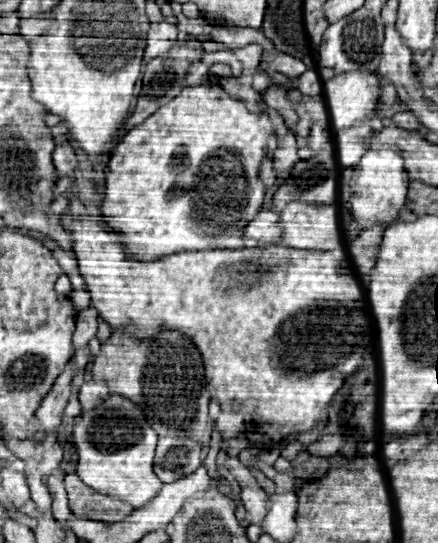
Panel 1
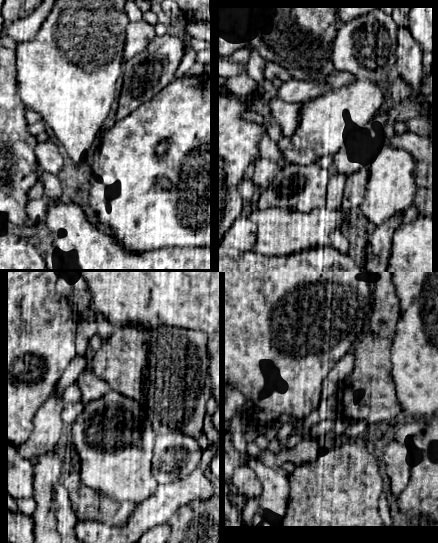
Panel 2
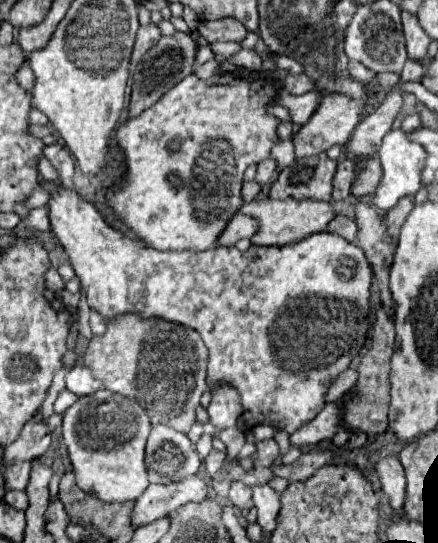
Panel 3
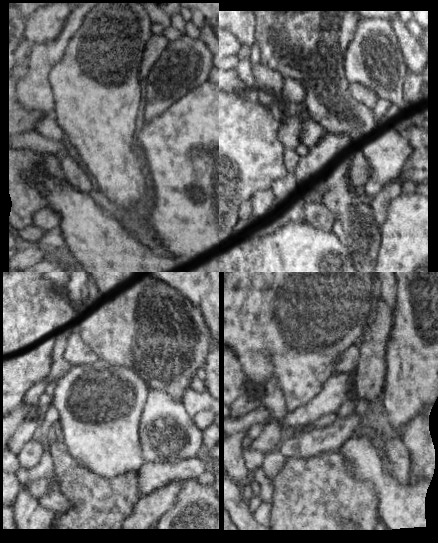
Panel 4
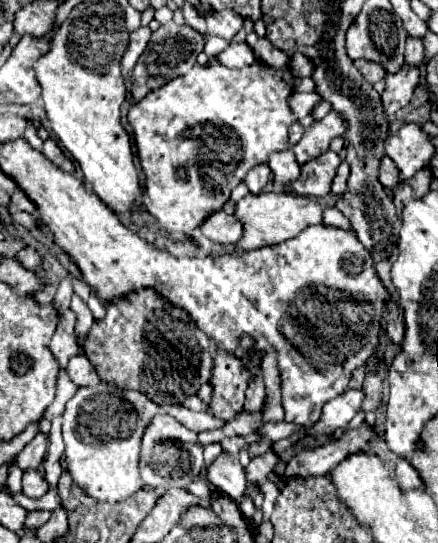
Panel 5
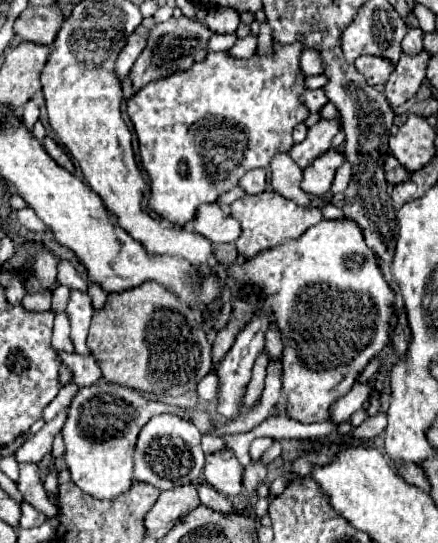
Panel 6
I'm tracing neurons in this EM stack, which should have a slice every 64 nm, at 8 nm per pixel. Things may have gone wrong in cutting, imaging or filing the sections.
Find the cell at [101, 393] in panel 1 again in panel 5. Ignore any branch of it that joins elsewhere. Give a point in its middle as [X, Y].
[82, 372]

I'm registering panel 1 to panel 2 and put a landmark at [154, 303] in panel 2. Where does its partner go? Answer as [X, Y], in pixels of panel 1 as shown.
[153, 302]

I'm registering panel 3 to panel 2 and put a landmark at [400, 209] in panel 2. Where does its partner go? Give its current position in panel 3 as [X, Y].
[407, 202]

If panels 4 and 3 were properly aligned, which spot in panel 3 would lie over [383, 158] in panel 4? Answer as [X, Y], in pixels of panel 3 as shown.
[403, 162]

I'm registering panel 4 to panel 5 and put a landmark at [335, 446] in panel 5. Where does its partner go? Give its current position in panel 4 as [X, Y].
[335, 425]

